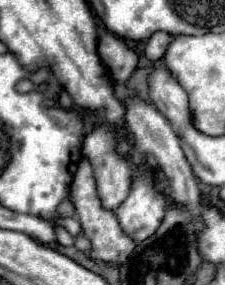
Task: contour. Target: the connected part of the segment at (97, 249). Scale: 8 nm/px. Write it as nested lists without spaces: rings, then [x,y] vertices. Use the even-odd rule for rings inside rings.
[[[83,158],[79,162],[79,168],[75,172],[75,178],[73,178],[73,184],[71,184],[71,200],[75,204],[83,234],[91,240],[91,258],[107,262],[107,264],[113,264],[113,266],[121,266],[129,258],[129,254],[133,252],[135,242],[127,234],[123,234],[123,230],[119,228],[119,222],[115,220],[115,214],[105,210],[105,208],[101,208],[101,202],[99,202],[97,192],[95,192],[93,168],[91,168],[87,158]]]

